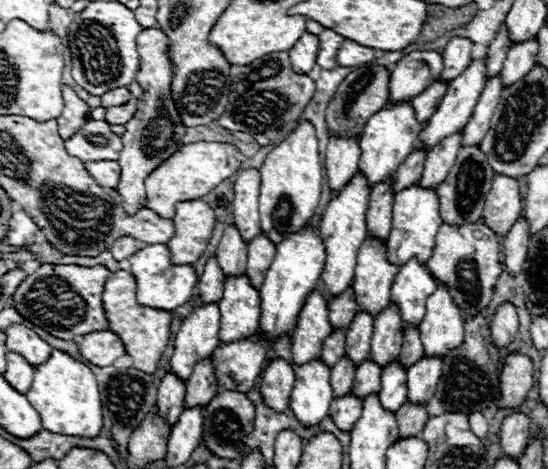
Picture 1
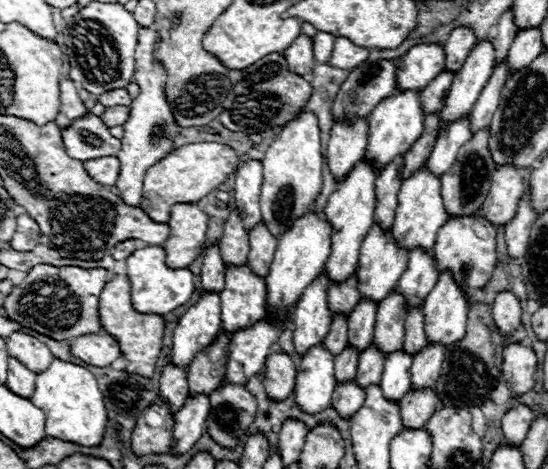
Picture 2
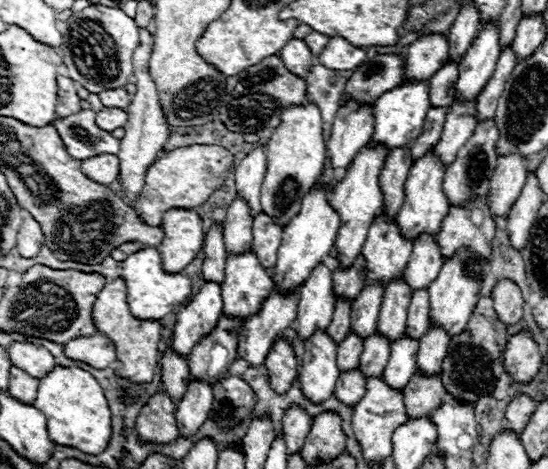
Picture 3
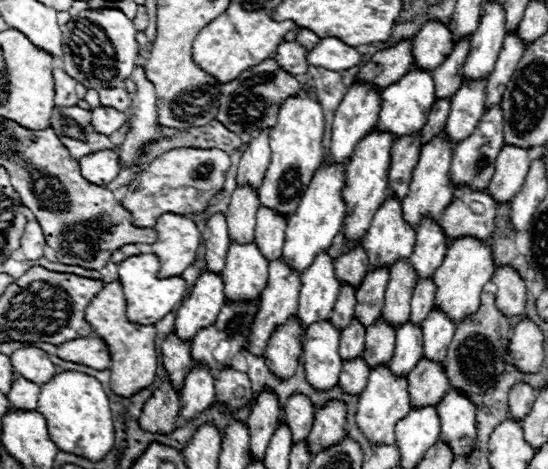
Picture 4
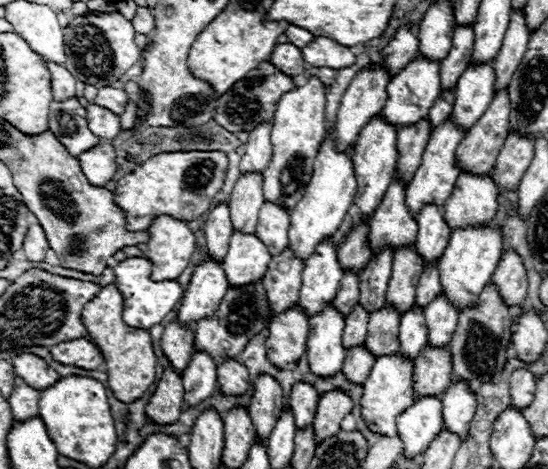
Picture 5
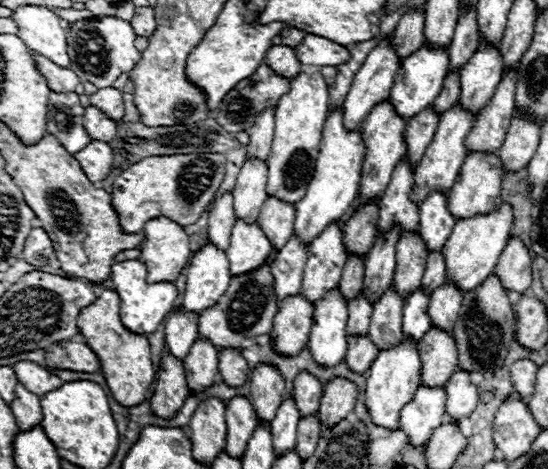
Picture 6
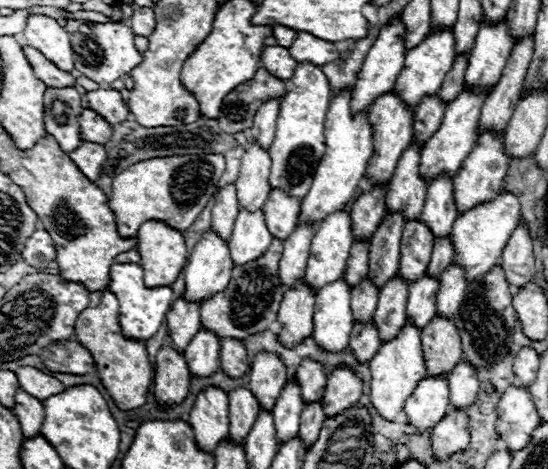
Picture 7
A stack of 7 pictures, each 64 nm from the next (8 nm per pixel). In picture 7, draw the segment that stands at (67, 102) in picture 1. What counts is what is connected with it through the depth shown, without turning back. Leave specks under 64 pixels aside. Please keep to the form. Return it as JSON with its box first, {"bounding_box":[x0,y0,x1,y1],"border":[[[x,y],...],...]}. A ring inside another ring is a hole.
{"bounding_box":[22,46,74,88],"border":[[[22,46],[26,58],[30,60],[30,66],[34,66],[34,74],[38,74],[38,78],[42,78],[42,82],[46,82],[46,86],[54,86],[54,88],[62,88],[62,86],[74,86],[74,76],[68,72],[58,70],[58,66],[54,66],[42,52],[34,50],[32,46]]]}

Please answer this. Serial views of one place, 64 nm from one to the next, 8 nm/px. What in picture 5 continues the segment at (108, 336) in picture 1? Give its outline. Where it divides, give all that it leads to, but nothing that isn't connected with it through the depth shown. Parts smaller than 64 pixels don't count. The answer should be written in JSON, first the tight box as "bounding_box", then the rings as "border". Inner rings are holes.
{"bounding_box":[50,338,104,370],"border":[[[78,338],[78,340],[56,344],[50,348],[50,356],[52,360],[60,364],[76,366],[84,370],[96,370],[104,362],[100,350],[88,338]]]}

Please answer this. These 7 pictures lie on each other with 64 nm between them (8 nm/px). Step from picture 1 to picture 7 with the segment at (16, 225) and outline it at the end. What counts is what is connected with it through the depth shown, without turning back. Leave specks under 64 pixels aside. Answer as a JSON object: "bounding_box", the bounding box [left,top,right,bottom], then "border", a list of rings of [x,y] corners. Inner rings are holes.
{"bounding_box":[22,228,56,270],"border":[[[38,228],[28,240],[26,240],[26,246],[24,246],[24,252],[22,252],[24,260],[38,268],[38,270],[44,270],[50,266],[50,262],[54,262],[56,258],[56,248],[54,248],[54,242],[50,238],[50,234],[44,230],[44,228]]]}

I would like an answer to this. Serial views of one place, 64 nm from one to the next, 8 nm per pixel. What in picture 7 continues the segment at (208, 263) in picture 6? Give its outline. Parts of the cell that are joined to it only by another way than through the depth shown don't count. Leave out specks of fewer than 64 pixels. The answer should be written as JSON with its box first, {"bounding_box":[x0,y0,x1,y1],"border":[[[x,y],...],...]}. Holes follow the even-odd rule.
{"bounding_box":[184,228,232,302],"border":[[[212,228],[198,240],[188,256],[184,268],[186,276],[186,298],[204,302],[212,294],[224,290],[230,282],[232,258],[228,242],[222,240]]]}

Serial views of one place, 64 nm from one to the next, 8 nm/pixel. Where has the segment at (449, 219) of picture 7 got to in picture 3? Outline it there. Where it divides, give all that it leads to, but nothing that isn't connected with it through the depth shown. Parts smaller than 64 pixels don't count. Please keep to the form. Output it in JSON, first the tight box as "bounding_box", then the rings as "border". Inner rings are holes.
{"bounding_box":[404,234,444,292],"border":[[[420,234],[414,242],[414,250],[412,250],[410,262],[406,266],[406,276],[404,276],[412,292],[420,288],[428,288],[430,282],[438,276],[442,262],[444,262],[444,256],[440,252],[436,236]]]}

